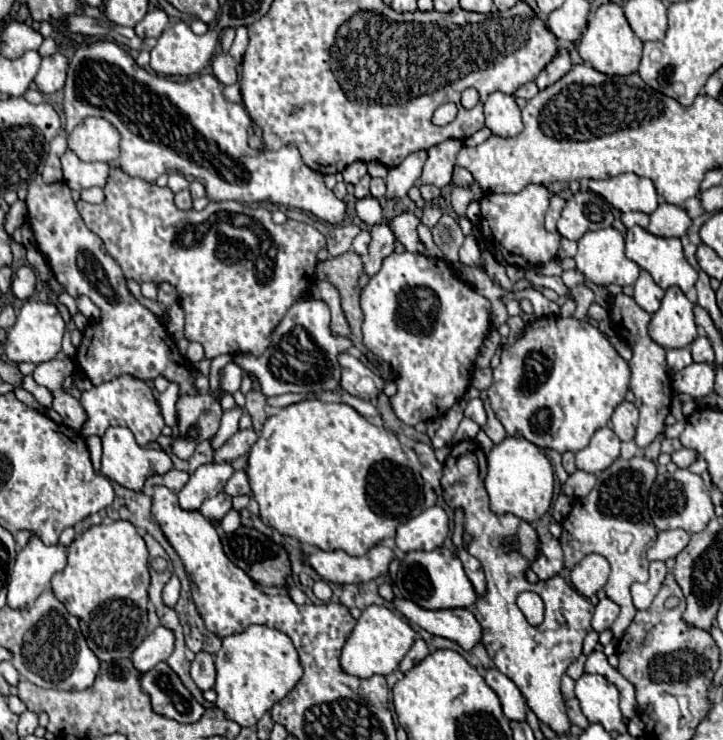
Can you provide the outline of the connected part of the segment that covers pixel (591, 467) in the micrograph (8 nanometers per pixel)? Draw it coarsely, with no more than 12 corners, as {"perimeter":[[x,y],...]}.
{"perimeter":[[601,427],[575,453],[577,469],[599,473],[619,457],[621,441]]}

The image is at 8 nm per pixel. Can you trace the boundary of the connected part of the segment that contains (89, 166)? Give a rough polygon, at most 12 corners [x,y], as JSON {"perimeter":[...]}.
{"perimeter":[[73,151],[61,157],[65,183],[105,187],[107,163],[83,163]]}

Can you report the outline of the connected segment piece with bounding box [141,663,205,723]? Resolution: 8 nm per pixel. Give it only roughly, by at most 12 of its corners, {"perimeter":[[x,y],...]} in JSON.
{"perimeter":[[167,663],[141,679],[155,713],[195,723],[205,711]]}

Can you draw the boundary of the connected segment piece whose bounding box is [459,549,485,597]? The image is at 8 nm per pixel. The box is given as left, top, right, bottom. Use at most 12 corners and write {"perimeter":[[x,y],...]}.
{"perimeter":[[459,551],[465,573],[479,597],[485,595],[485,573],[475,557]]}

